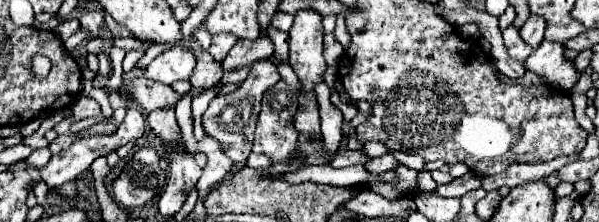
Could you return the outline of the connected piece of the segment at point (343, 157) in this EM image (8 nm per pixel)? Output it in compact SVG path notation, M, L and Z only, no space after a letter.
M342 132L343 140L341 141L341 145L338 148L333 160L330 162L330 165L334 168L343 168L350 165L358 164L359 162L365 164L371 158L369 158L365 153L356 150L352 151L348 148L347 142L347 133Z

